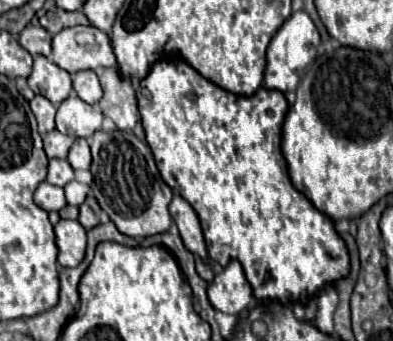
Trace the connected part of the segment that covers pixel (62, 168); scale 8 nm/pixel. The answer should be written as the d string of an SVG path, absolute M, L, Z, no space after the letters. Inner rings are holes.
M52 159L48 165L48 183L64 187L66 183L70 183L74 179L74 169L70 167L68 161L64 159Z

